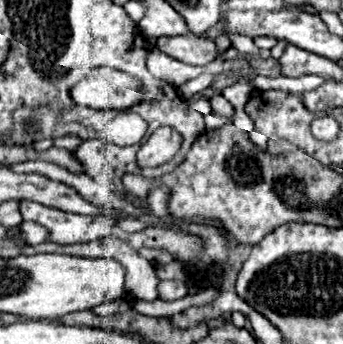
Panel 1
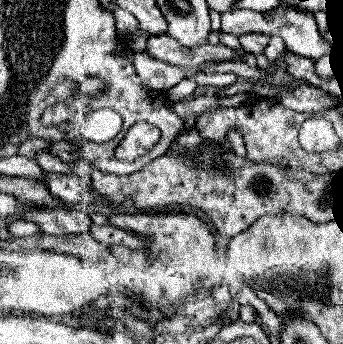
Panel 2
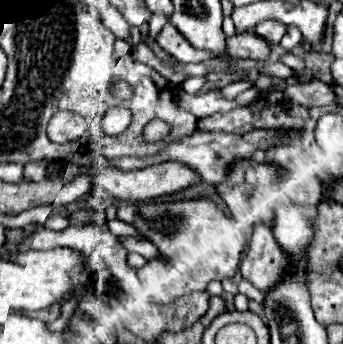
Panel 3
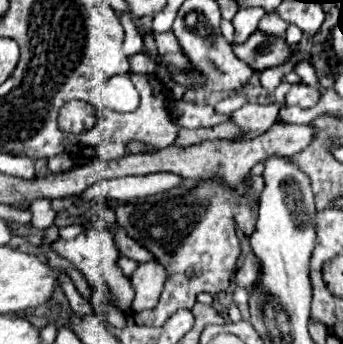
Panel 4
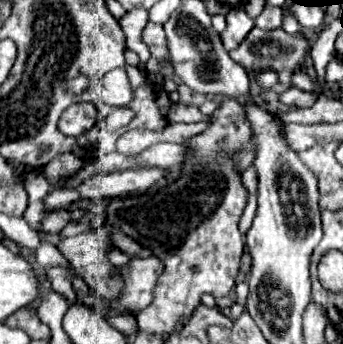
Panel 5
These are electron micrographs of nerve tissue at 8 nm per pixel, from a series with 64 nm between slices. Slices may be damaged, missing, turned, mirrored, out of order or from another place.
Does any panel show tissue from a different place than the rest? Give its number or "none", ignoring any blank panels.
none

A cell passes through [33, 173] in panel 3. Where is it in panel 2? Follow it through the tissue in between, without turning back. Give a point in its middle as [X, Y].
[29, 149]

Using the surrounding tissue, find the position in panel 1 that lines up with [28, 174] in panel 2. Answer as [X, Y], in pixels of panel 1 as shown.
[52, 179]

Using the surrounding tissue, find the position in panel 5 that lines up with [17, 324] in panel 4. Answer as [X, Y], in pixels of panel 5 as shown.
[16, 331]

